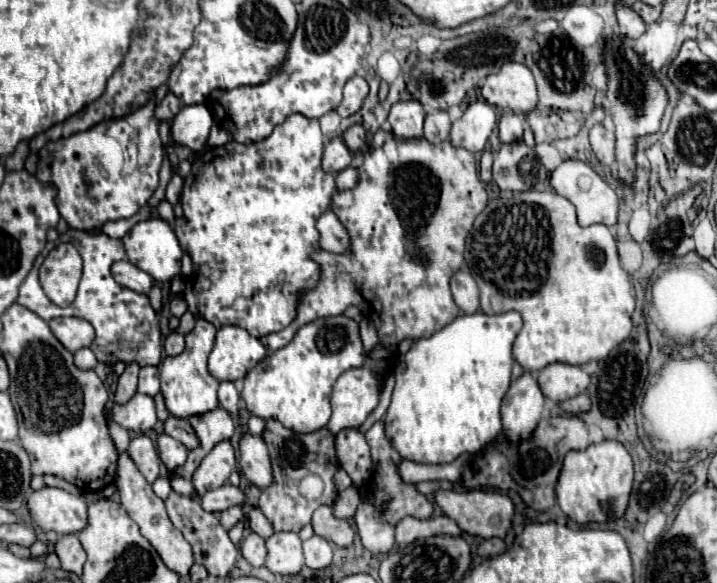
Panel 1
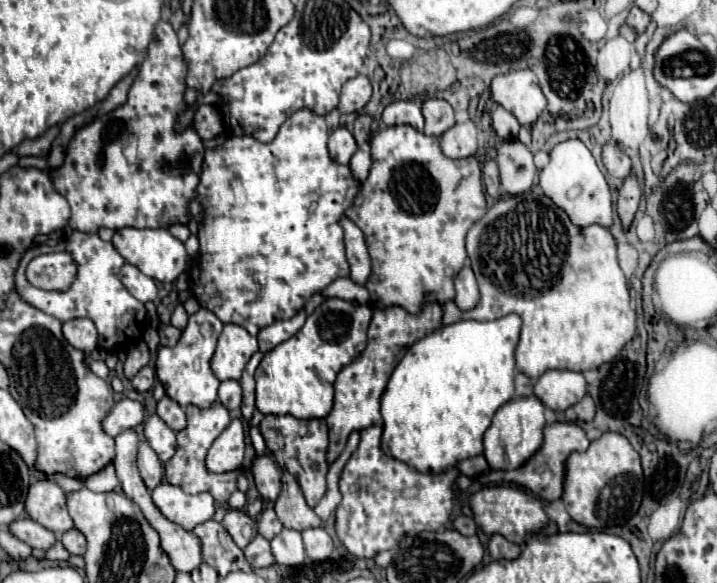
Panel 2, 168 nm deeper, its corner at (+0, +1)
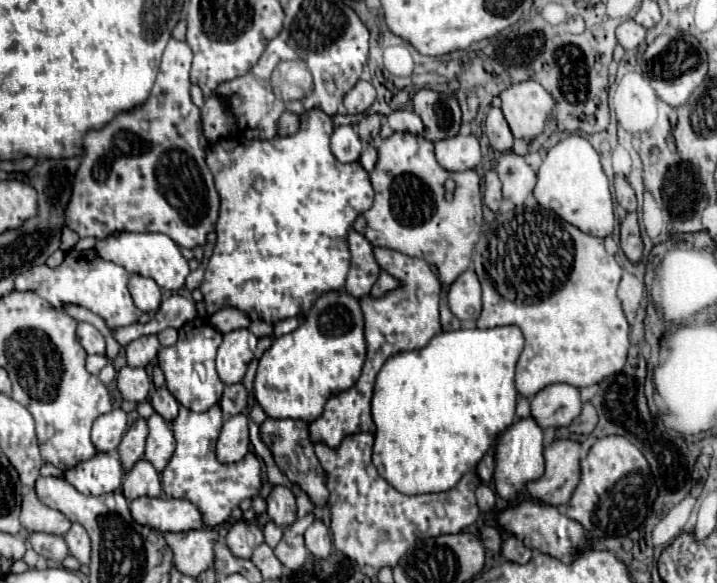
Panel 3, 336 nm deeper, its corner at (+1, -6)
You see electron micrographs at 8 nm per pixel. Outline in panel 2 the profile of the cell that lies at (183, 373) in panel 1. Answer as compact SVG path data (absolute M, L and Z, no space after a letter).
M200 308L196 314L190 316L188 326L182 332L182 338L172 348L160 348L156 360L156 376L162 382L166 396L178 402L182 408L194 404L198 408L208 408L216 402L216 392L220 380L210 370L210 358L216 348L216 340L222 332L222 322L210 312Z

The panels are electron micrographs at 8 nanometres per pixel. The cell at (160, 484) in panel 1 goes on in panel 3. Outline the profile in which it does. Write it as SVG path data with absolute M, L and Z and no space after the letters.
M139 497L129 503L131 515L137 523L157 531L189 531L201 529L203 521L199 511L189 501L165 497Z

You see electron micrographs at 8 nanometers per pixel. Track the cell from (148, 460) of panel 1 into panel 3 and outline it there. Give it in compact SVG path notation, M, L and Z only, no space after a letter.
M137 461L131 471L123 479L123 495L127 501L133 501L137 497L159 497L161 495L161 481L159 473L149 461Z

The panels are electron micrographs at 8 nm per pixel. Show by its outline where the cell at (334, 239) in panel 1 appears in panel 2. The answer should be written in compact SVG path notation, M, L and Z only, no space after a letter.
M346 216L340 218L340 226L344 230L344 246L346 246L346 258L350 264L350 278L356 284L364 284L370 276L370 256L364 244L364 234Z

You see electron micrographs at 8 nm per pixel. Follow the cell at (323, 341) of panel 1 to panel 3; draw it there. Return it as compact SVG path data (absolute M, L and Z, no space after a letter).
M327 291L313 303L303 323L295 331L275 339L273 345L263 353L255 375L255 399L261 403L263 411L273 419L291 417L315 421L323 413L323 407L331 395L343 393L355 385L355 381L361 375L363 363L365 363L365 337L363 337L363 311L359 307L359 301L347 291Z

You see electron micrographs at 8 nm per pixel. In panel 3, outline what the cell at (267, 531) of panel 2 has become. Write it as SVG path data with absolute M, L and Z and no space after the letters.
M269 521L267 525L265 525L265 529L263 529L263 533L265 533L265 543L269 545L269 547L275 547L279 541L281 541L281 529L273 523L273 521Z

